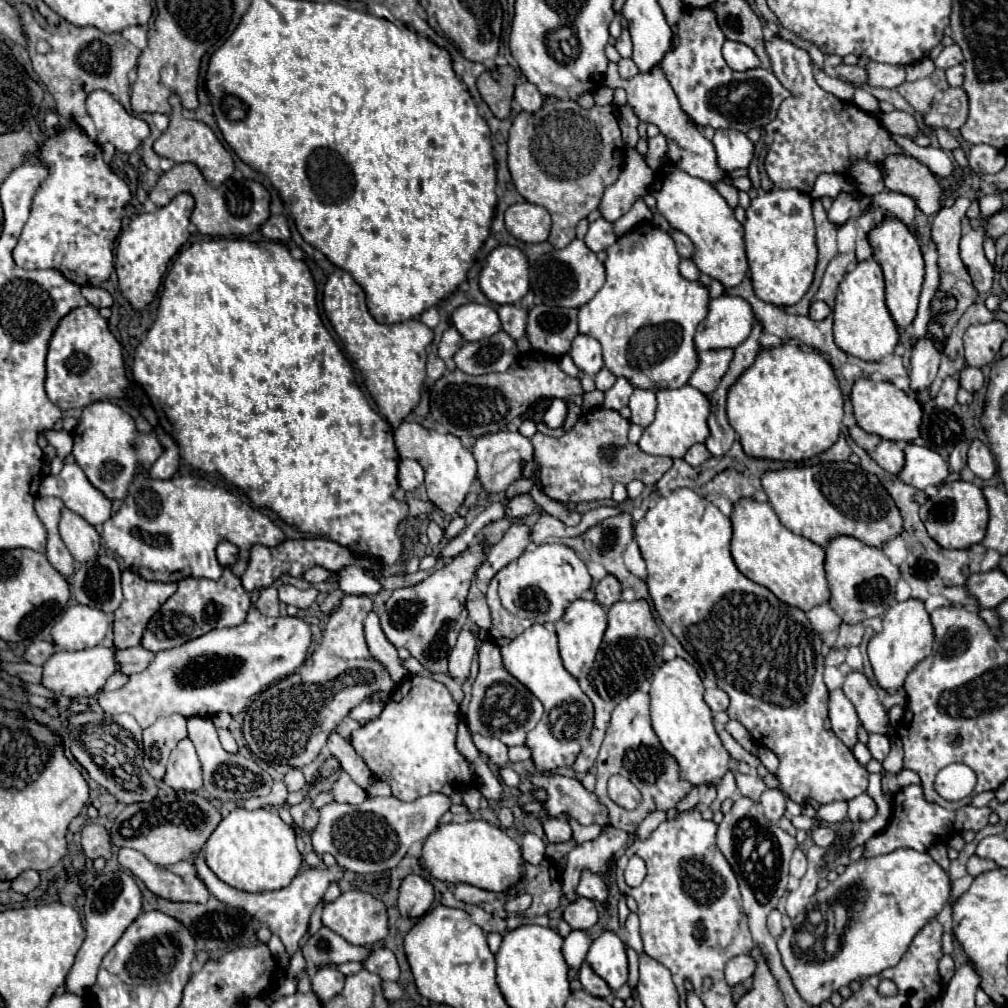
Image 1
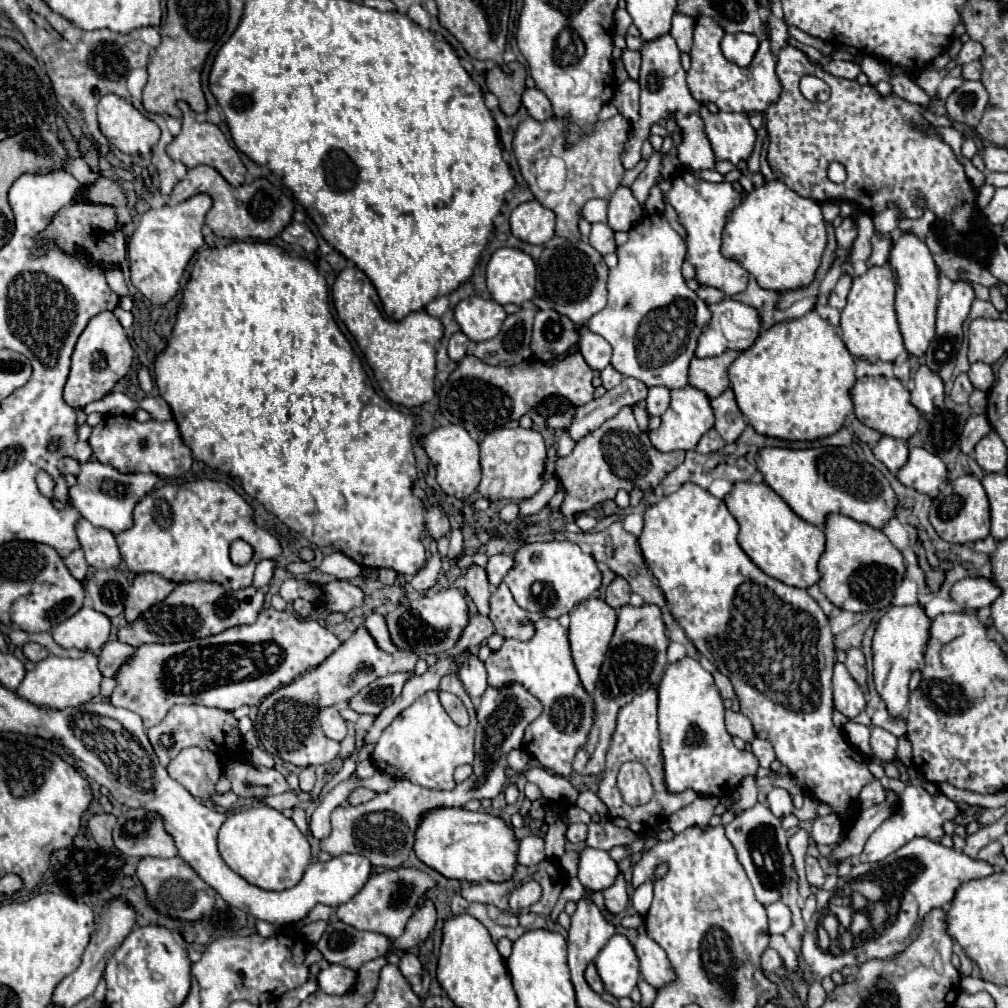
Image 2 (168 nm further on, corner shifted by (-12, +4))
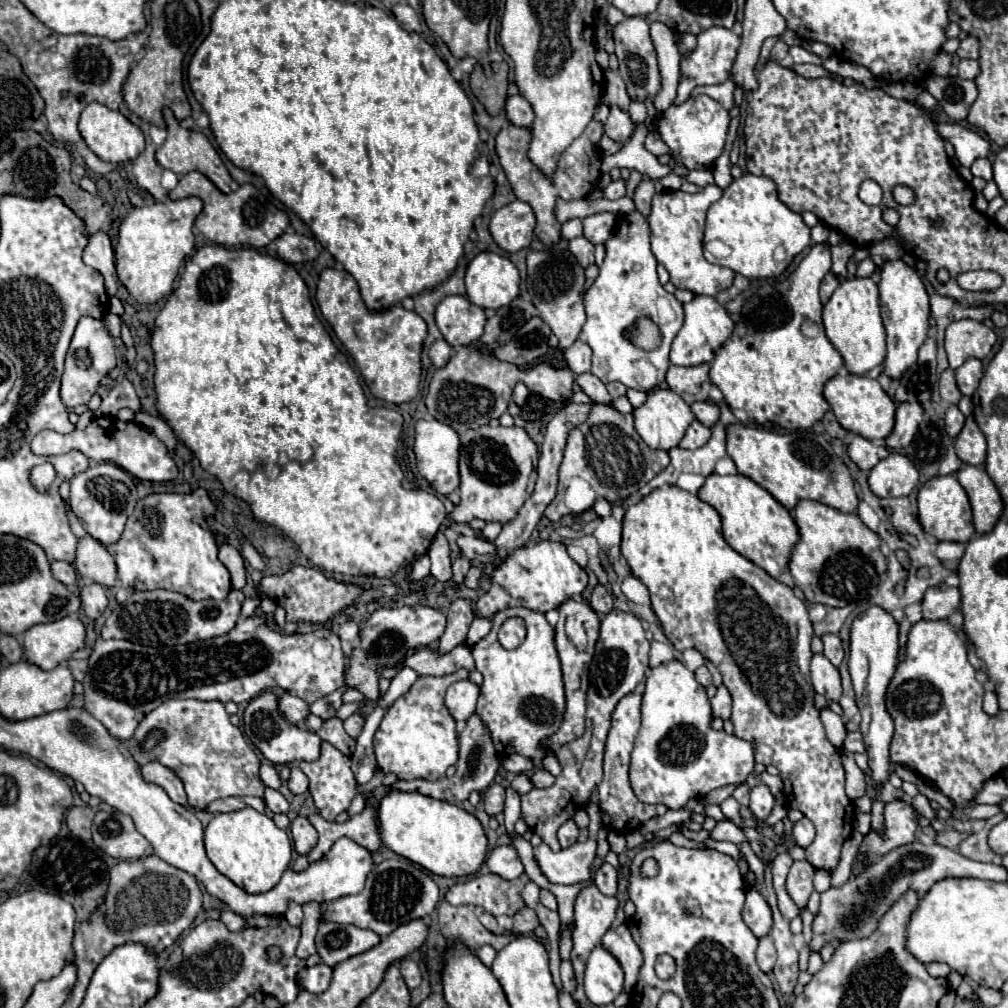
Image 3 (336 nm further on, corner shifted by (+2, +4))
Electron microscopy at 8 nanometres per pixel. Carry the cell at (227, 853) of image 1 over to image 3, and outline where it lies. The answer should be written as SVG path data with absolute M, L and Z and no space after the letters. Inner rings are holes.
M253 808L215 814L205 828L205 850L213 866L249 894L269 892L277 886L291 864L293 852L287 832L277 828L271 818Z

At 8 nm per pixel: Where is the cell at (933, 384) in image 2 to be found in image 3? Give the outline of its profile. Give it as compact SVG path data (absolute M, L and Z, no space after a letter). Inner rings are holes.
M901 402L897 404L897 414L895 414L895 428L891 436L887 438L887 446L893 448L903 448L909 446L913 440L917 426L923 418L923 406L919 402Z

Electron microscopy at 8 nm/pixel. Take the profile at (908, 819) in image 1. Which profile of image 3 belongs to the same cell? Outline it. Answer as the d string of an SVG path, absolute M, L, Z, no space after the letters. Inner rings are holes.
M891 800L883 810L883 828L869 830L859 846L859 858L877 860L889 850L909 844L917 838L917 812L905 800Z

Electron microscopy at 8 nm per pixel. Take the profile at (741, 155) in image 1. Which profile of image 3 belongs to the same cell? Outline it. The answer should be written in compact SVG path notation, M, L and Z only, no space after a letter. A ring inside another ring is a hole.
M699 94L697 98L689 98L681 106L669 106L661 118L659 118L659 134L665 140L665 144L673 150L673 154L689 168L709 168L723 152L725 140L727 140L727 128L729 128L731 116L729 112L715 100L711 100L707 94Z

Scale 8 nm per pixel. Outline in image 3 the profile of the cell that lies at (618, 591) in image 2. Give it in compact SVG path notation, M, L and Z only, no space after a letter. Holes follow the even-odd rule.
M597 584L591 598L589 598L589 604L597 614L611 612L613 610L613 594L611 594L611 590L607 586L603 586L603 584Z

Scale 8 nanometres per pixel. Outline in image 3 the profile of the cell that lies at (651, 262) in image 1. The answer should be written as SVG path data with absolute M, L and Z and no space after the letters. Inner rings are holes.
M637 210L623 216L617 224L615 234L605 242L607 256L601 264L599 276L591 284L591 288L585 292L585 310L587 310L587 322L579 334L579 340L591 346L593 350L593 368L591 372L605 384L609 382L621 382L627 388L649 392L657 388L661 382L665 382L665 372L669 368L669 350L671 342L677 336L681 324L685 322L683 304L675 300L673 294L669 294L657 276L657 258L651 250L651 228L643 214ZM667 298L675 320L661 324L659 312L657 312L657 300ZM643 320L651 320L651 324L659 330L659 338L655 340L643 340L643 334L639 330L639 324ZM649 366L653 368L653 380L647 382L645 370Z

